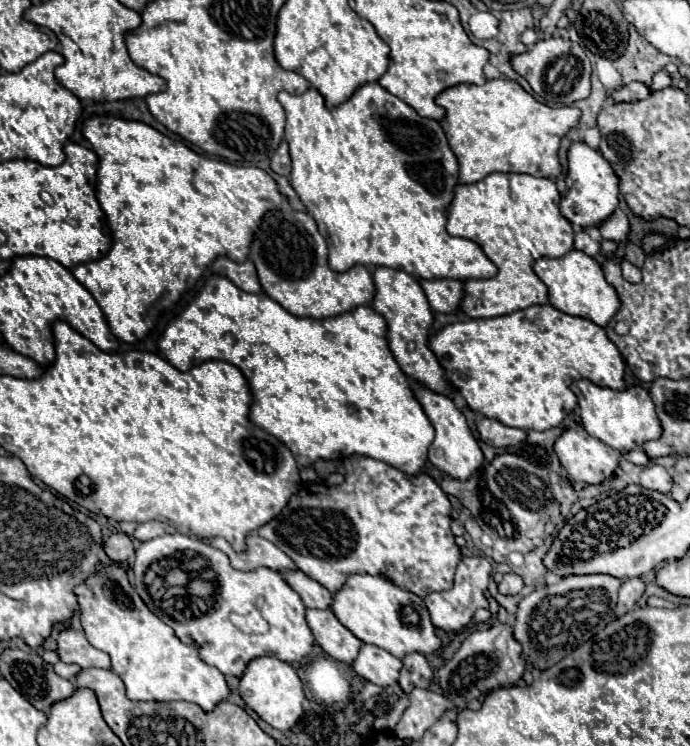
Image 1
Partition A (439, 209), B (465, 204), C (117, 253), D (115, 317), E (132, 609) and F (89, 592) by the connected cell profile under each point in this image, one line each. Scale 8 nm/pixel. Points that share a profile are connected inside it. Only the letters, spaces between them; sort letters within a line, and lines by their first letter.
A
B
C D
E F

